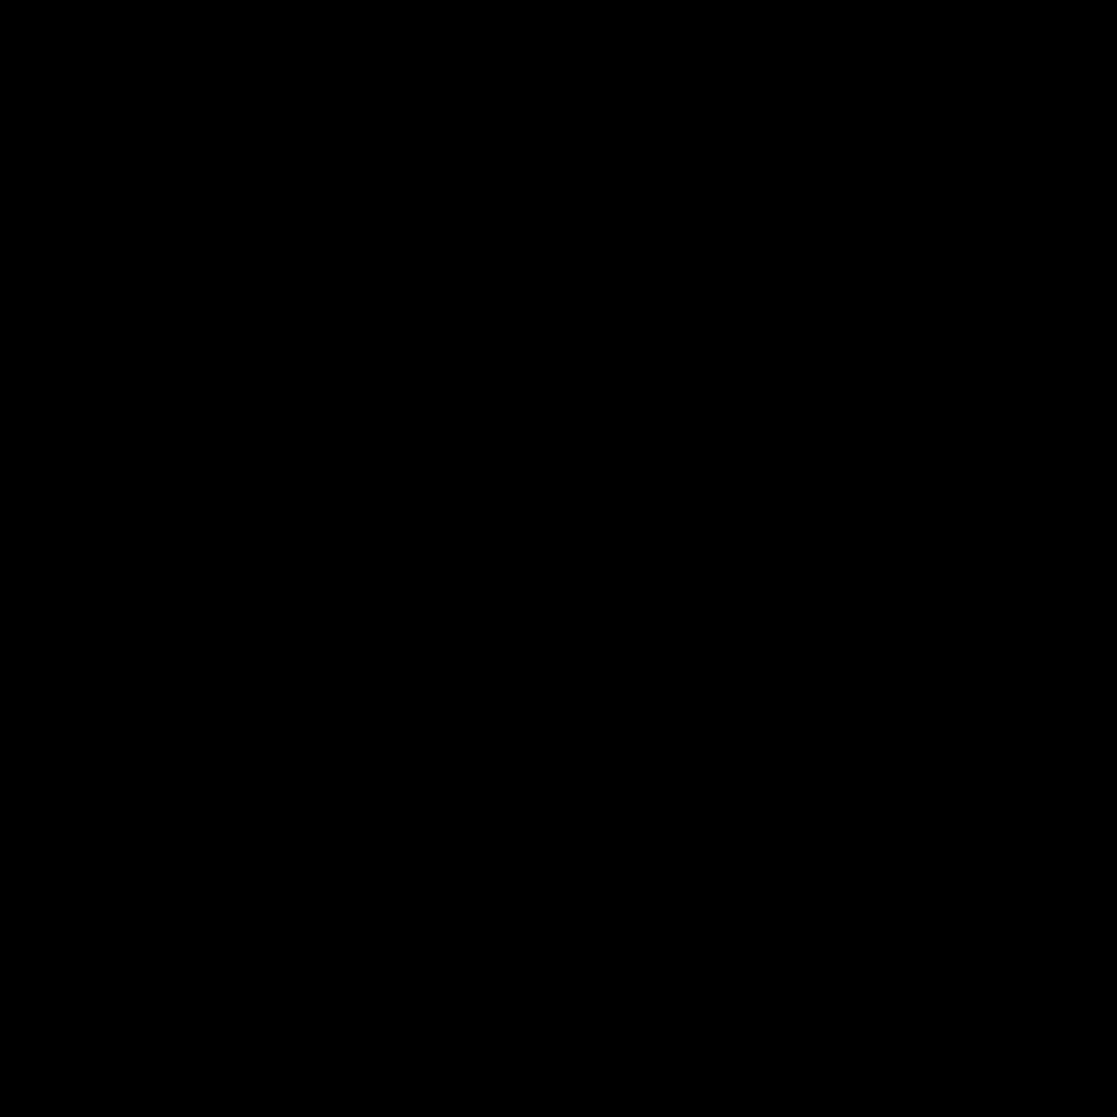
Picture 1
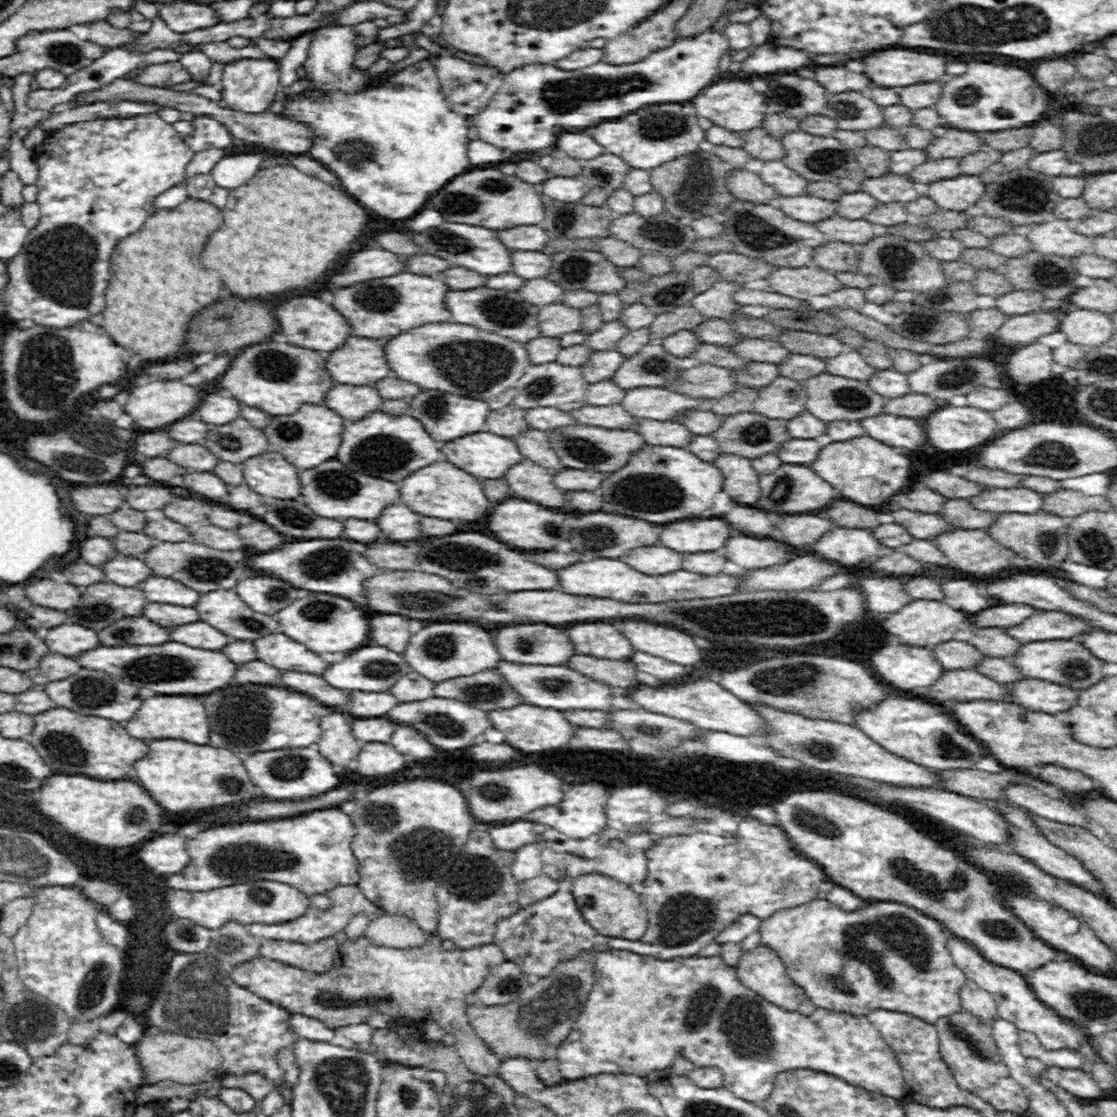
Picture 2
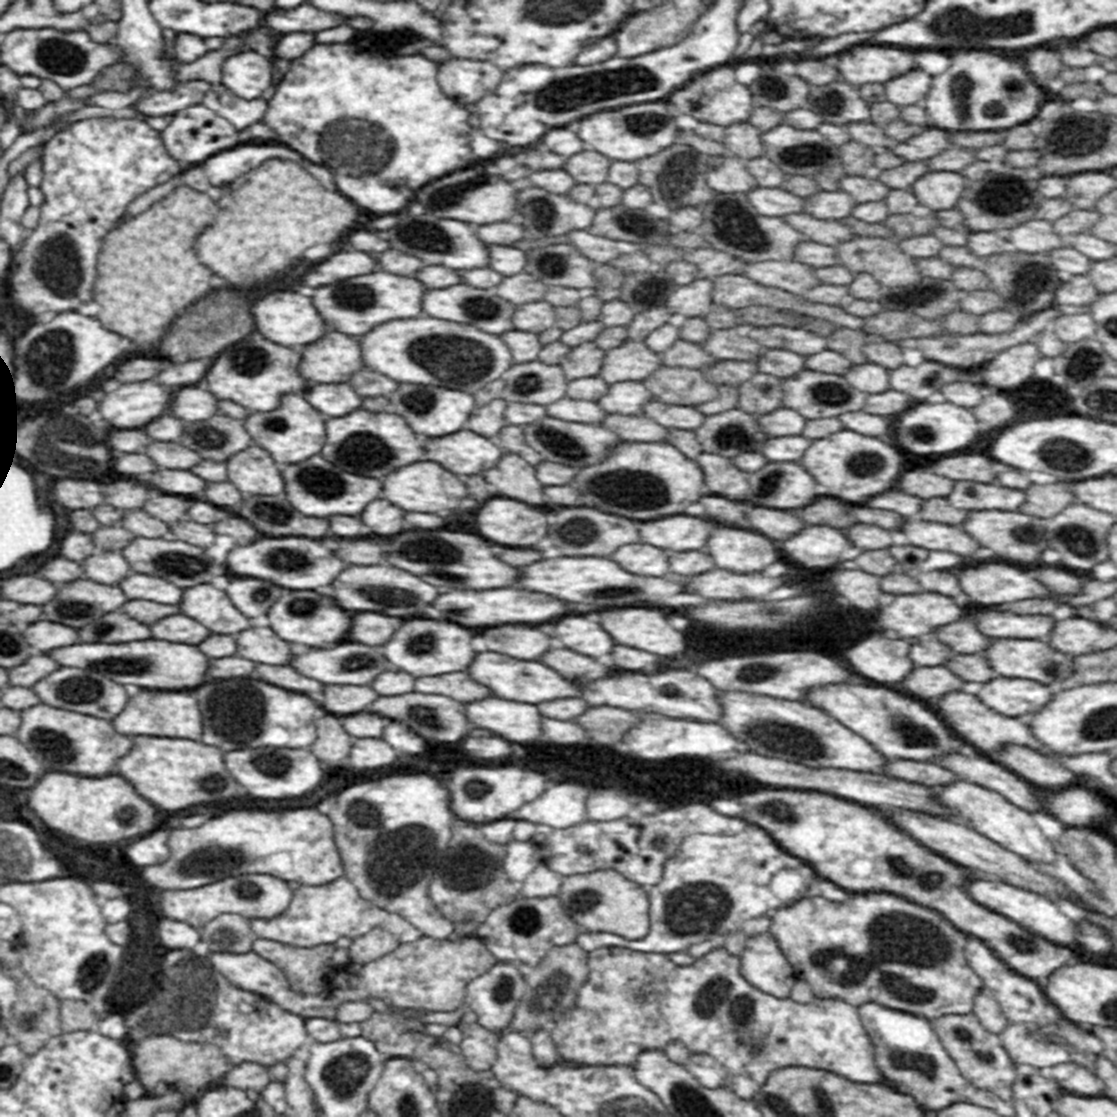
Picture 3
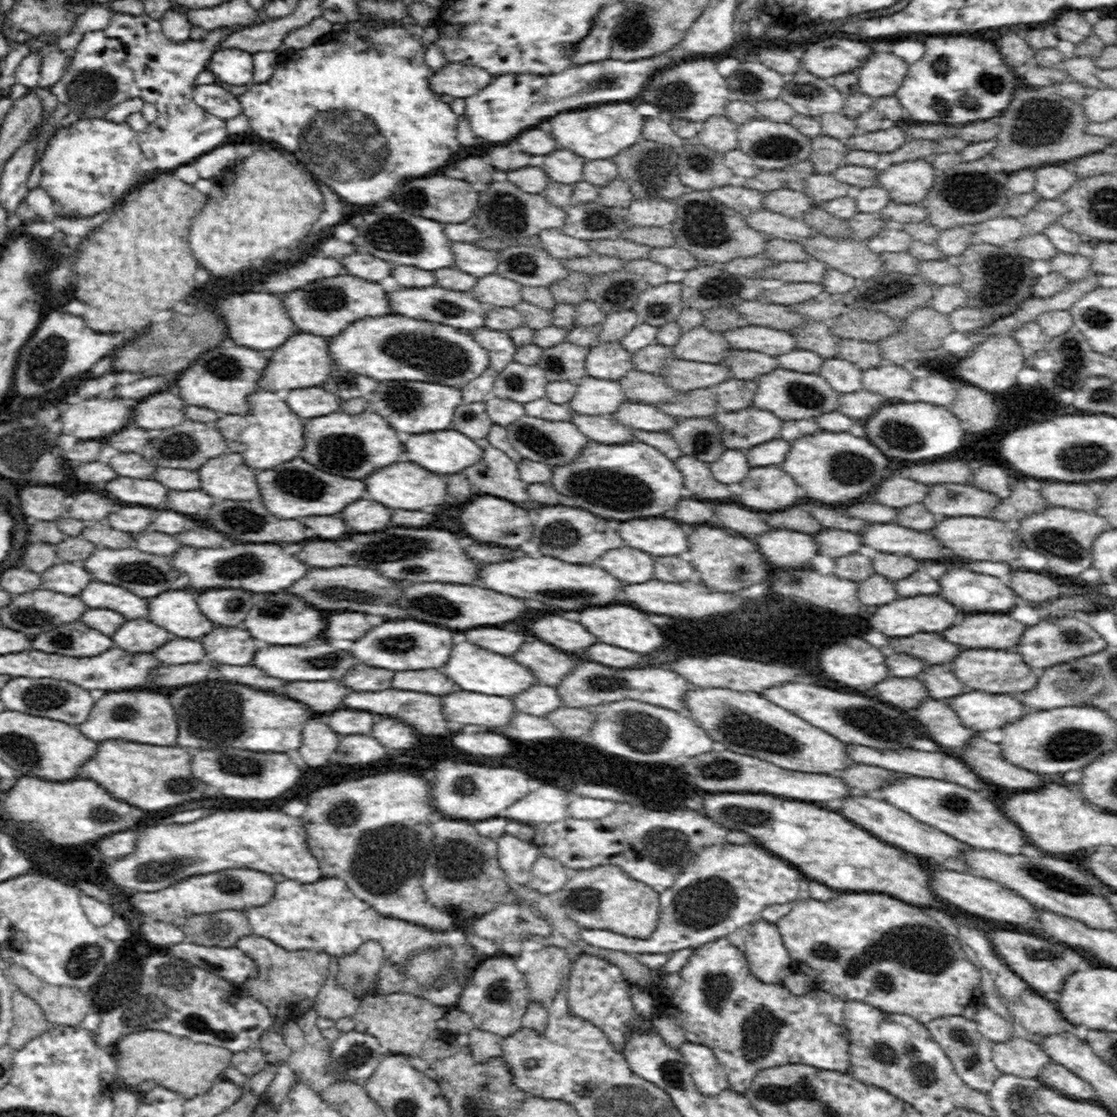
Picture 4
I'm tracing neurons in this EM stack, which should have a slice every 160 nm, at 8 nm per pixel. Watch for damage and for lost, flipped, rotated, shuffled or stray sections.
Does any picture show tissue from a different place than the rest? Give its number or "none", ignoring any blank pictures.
none

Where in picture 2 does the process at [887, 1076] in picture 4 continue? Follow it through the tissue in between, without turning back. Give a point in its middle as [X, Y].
[916, 1043]

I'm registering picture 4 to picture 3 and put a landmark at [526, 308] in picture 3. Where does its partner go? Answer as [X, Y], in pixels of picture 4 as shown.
[521, 312]

